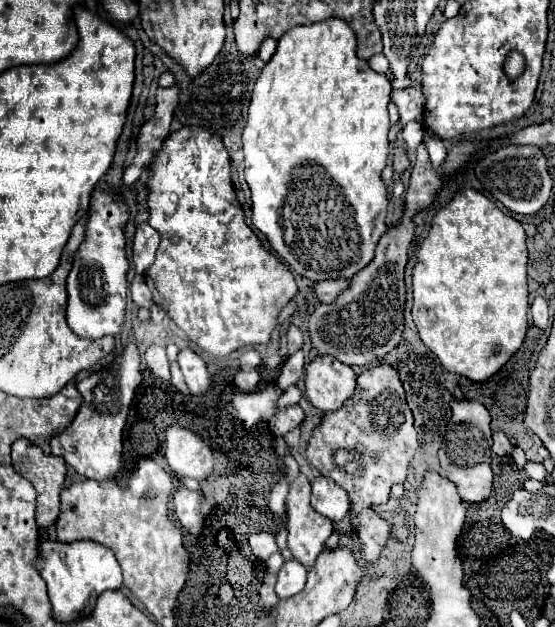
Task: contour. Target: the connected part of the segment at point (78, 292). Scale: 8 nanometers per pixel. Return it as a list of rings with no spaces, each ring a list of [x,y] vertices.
[[[97,186],[91,196],[89,212],[85,240],[73,256],[73,268],[67,276],[67,324],[77,336],[99,340],[103,336],[117,336],[125,330],[129,260],[123,226],[129,218],[129,210],[125,202],[115,198],[109,186]]]

